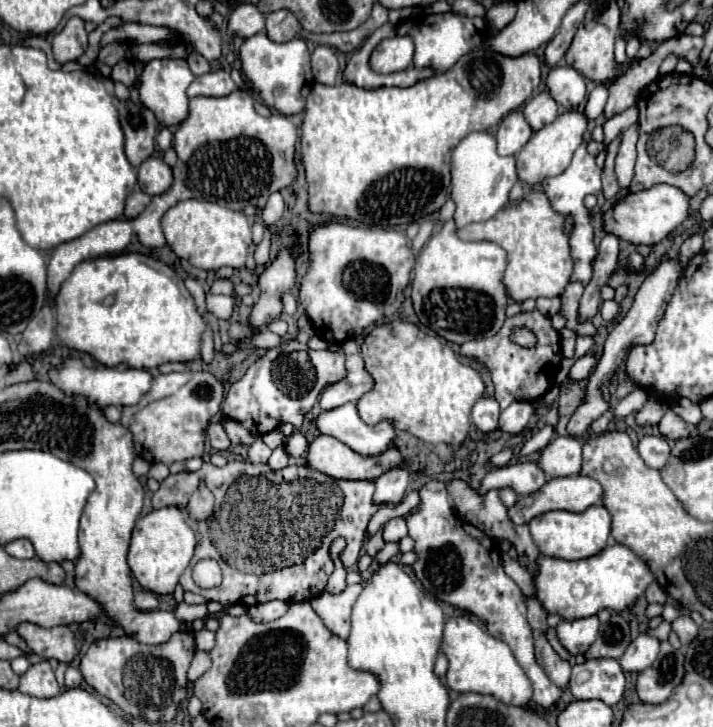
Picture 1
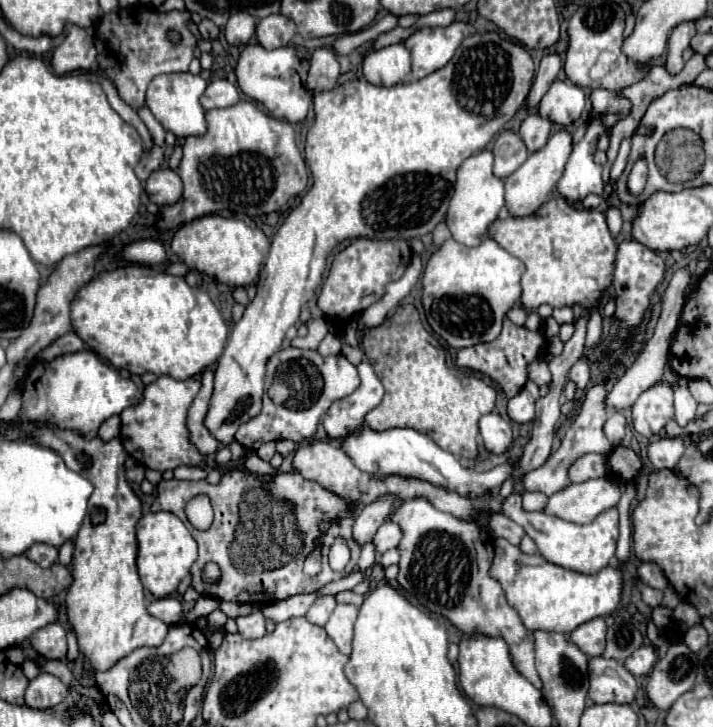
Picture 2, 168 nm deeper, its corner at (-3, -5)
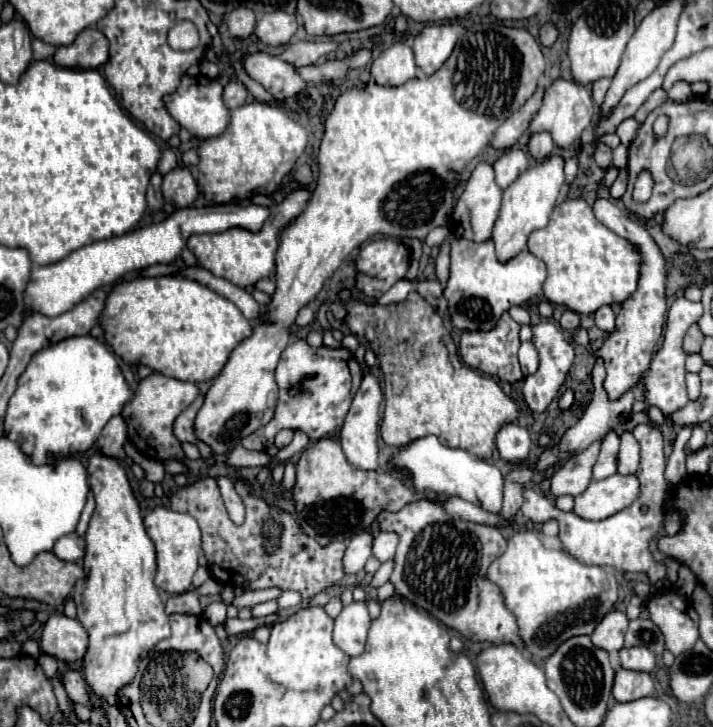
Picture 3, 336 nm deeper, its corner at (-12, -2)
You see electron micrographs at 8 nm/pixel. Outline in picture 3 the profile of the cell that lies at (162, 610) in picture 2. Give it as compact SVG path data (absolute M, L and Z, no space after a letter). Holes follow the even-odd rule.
M190 590L184 594L174 594L170 596L170 600L166 602L166 614L194 614L200 616L202 614L202 606L198 600L198 592Z

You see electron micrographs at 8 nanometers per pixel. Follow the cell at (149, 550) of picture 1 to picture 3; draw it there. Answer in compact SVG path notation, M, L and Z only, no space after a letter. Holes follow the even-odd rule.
M158 506L152 510L148 516L144 516L144 526L148 536L152 538L156 546L156 578L154 584L168 594L182 594L192 588L192 576L198 570L198 556L202 552L202 542L200 542L200 528L196 520L188 514L174 512L170 508Z

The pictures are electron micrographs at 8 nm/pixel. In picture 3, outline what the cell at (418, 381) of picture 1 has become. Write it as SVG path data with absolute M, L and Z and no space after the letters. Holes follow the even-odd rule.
M350 292L340 294L344 300L348 300L348 316L346 322L358 338L368 340L370 348L378 356L380 370L384 372L384 420L382 420L382 440L388 446L406 446L412 440L420 436L434 434L440 438L442 444L452 448L464 448L466 452L472 452L478 458L490 458L494 450L494 436L500 430L500 426L512 422L518 416L516 404L504 394L504 390L498 386L492 377L483 375L479 371L474 372L461 360L454 360L457 349L442 318L436 314L436 310L418 294L410 292L404 302L388 304L388 306L366 306L362 302L350 300Z

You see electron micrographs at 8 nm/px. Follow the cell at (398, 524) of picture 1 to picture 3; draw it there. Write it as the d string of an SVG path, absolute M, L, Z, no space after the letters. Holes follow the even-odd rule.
M380 532L374 540L374 546L372 546L372 554L380 560L380 562L386 562L394 556L396 552L396 546L398 546L398 534L396 532Z

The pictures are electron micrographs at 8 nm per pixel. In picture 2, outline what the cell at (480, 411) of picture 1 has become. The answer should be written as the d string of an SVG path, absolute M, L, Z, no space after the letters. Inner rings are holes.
M497 413L483 415L479 421L479 427L481 427L481 437L485 441L487 451L495 455L509 451L513 443L513 431L511 431L511 425L501 415Z

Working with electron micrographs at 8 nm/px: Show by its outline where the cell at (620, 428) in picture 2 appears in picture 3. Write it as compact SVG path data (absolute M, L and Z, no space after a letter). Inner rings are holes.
M630 432L620 436L620 452L618 452L618 472L620 474L636 474L640 462L640 446Z

